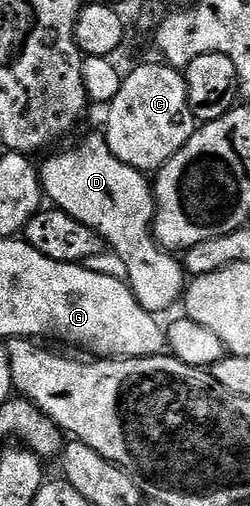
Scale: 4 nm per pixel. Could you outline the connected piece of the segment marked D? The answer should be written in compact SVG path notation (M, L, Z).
M101 133L90 134L79 146L71 148L67 154L54 154L46 163L41 163L42 188L47 199L50 198L57 209L63 210L68 216L88 224L88 228L98 231L104 239L105 245L113 253L118 254L124 264L128 264L128 285L134 293L134 298L145 310L151 314L161 315L161 310L169 306L179 305L184 291L188 285L188 275L183 263L178 262L173 253L162 249L154 238L154 192L152 182L143 171L132 168L119 160L110 151Z

